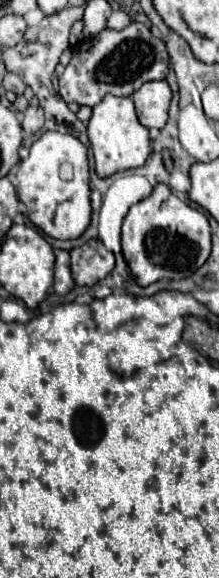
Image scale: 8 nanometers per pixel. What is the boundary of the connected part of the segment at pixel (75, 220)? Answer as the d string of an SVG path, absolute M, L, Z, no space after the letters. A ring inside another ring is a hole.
M45 132L29 150L29 158L17 170L17 196L27 206L29 220L45 234L59 240L79 238L91 222L87 148L71 134ZM61 178L61 182L59 182ZM45 186L51 186L45 190ZM43 190L43 194L41 194Z

